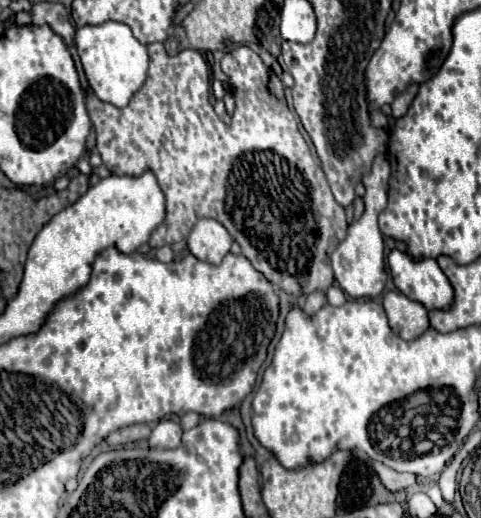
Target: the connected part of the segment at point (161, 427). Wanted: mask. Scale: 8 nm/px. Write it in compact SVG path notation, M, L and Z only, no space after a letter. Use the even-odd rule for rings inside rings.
M162 419L156 423L156 427L152 429L150 437L148 437L148 445L152 449L160 447L160 449L176 449L182 441L182 429L176 421L172 419Z

